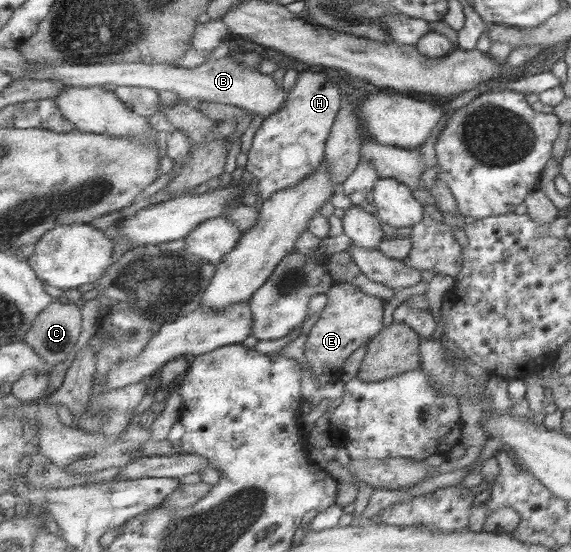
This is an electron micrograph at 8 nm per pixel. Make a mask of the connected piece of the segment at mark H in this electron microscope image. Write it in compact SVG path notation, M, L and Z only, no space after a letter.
M305 70L279 112L268 117L254 137L247 169L259 179L264 201L281 190L293 188L321 168L328 157L328 140L344 105L341 88L327 76Z

